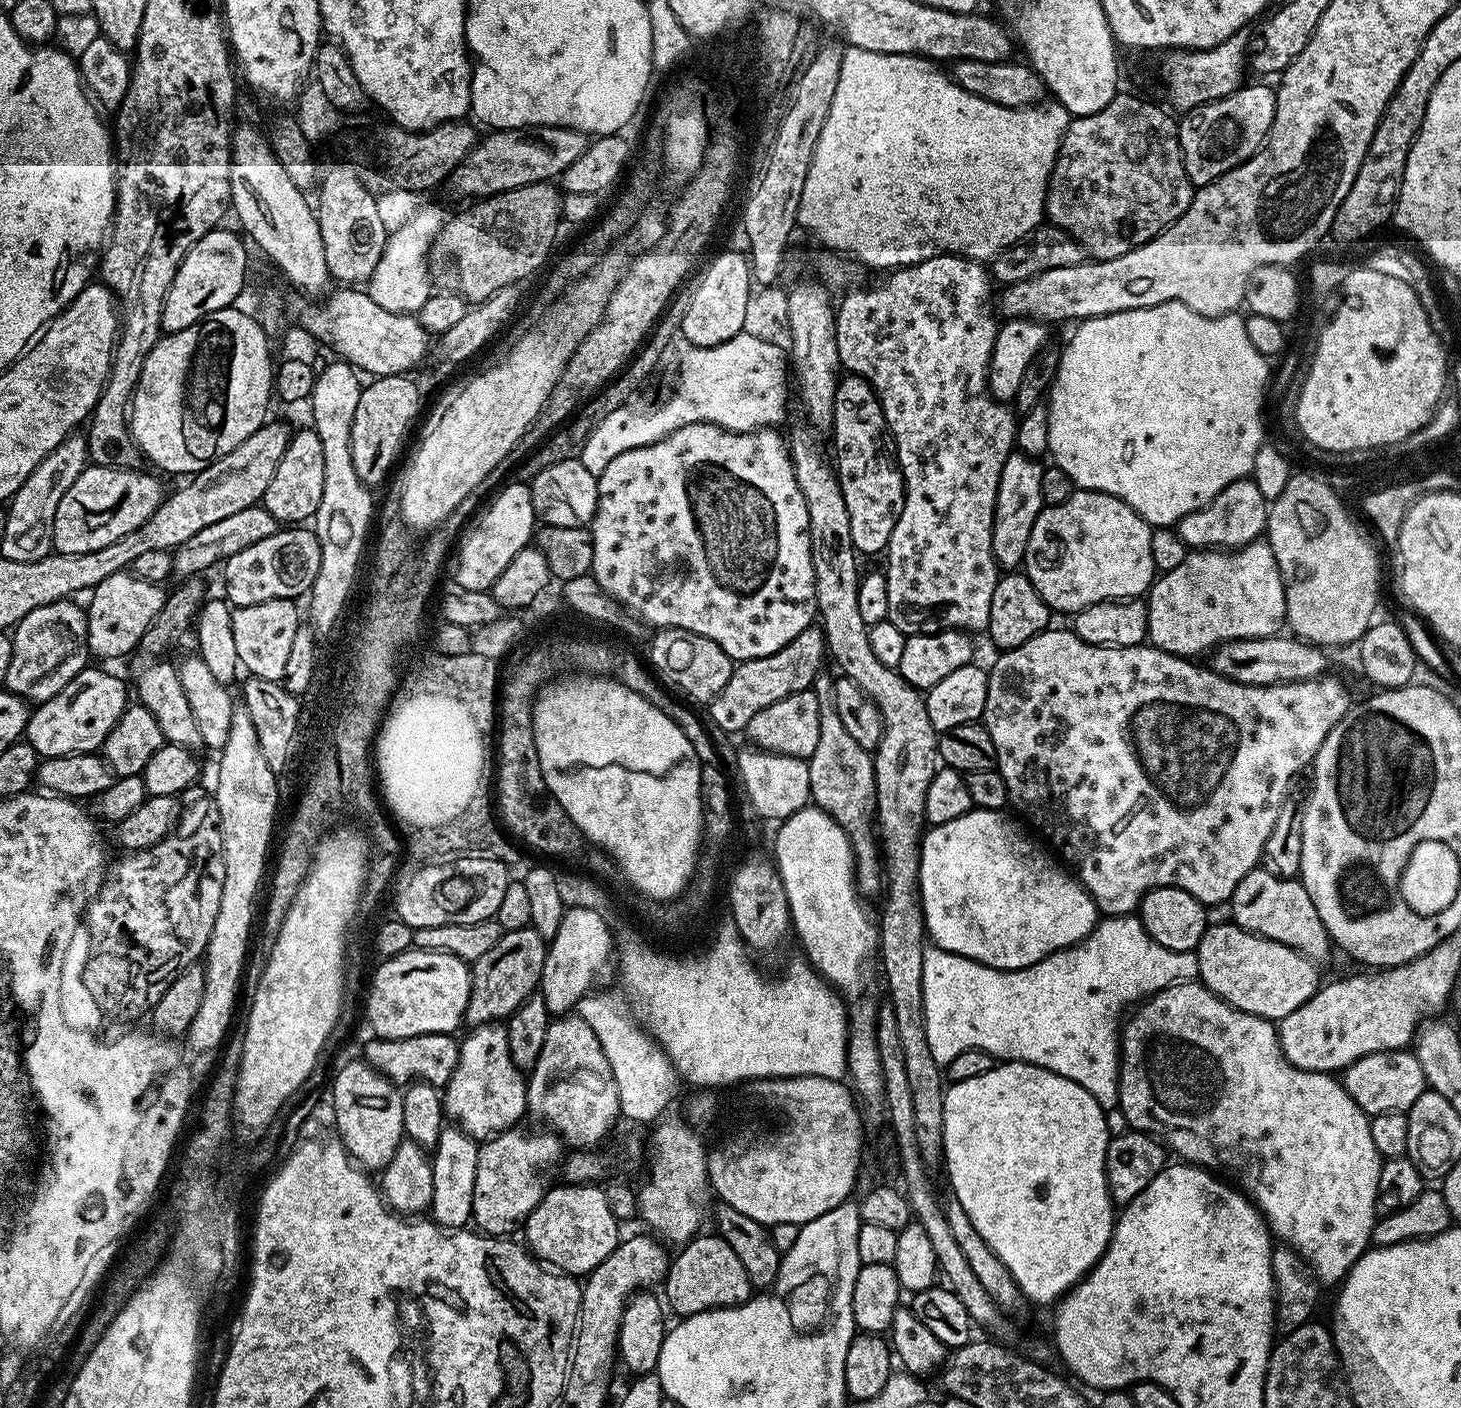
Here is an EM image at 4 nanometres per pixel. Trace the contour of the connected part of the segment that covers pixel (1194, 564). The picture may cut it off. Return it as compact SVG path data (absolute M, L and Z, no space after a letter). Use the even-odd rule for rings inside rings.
M1261 538L1245 544L1242 548L1235 550L1192 550L1187 553L1173 569L1157 575L1152 582L1152 587L1146 593L1146 603L1148 606L1148 639L1147 643L1153 648L1161 648L1163 652L1169 652L1171 656L1182 656L1185 658L1200 658L1203 654L1211 653L1213 648L1220 644L1225 644L1231 640L1245 640L1246 638L1266 638L1275 636L1285 627L1286 624L1286 594L1284 593L1284 583L1282 574L1278 570L1278 562L1274 558L1274 550L1268 544L1267 539Z

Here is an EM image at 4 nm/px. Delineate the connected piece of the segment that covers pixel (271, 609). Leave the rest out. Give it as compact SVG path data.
M274 599L233 611L234 647L238 650L243 671L248 676L283 681L290 645L294 642L294 634L302 626L302 612L296 609L296 605L295 599Z

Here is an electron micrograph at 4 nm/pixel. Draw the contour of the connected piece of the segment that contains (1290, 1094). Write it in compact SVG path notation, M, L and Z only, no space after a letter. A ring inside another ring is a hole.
M1199 982L1171 984L1166 990L1149 996L1133 1012L1136 1013L1129 1020L1127 1017L1123 1021L1120 1034L1119 1098L1116 1103L1123 1112L1129 1127L1147 1132L1166 1142L1171 1151L1173 1148L1180 1155L1177 1157L1181 1161L1209 1170L1229 1168L1240 1179L1239 1187L1259 1208L1261 1217L1268 1221L1273 1237L1287 1247L1293 1248L1305 1260L1312 1275L1321 1285L1339 1285L1348 1275L1348 1271L1356 1265L1360 1255L1368 1251L1373 1226L1378 1219L1377 1190L1384 1158L1377 1150L1374 1138L1371 1137L1371 1119L1354 1102L1337 1077L1331 1073L1304 1071L1289 1063L1281 1049L1279 1031L1273 1021L1263 1020L1261 1016L1251 1016L1233 1008L1230 1004L1225 1004L1209 988L1205 988Z

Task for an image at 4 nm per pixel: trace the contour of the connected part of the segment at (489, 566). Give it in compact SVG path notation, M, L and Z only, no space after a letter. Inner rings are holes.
M505 483L491 497L487 507L468 521L458 537L460 553L456 556L456 580L463 590L484 592L491 590L494 582L498 582L498 574L502 574L502 570L510 566L514 554L518 554L518 550L527 548L533 543L538 521L531 501L531 490L527 483L512 483Z

